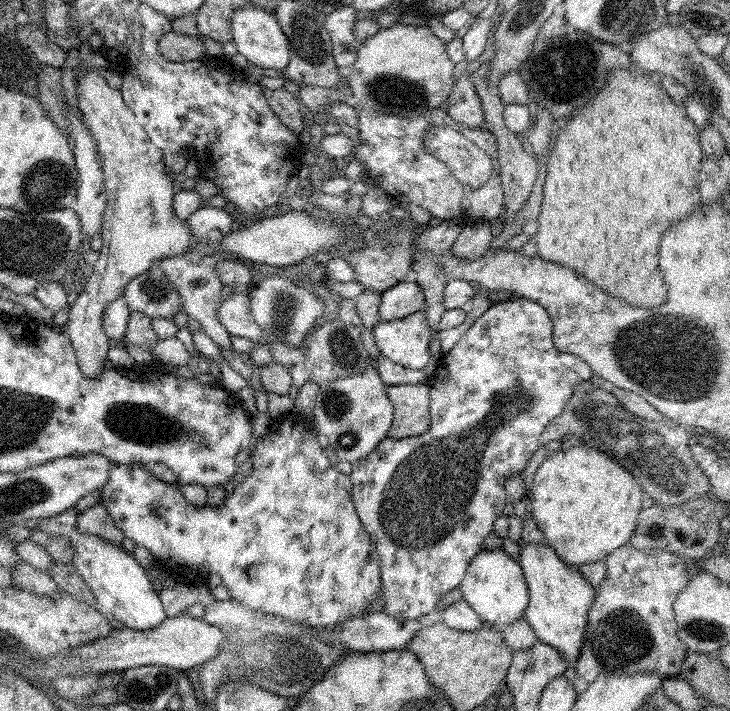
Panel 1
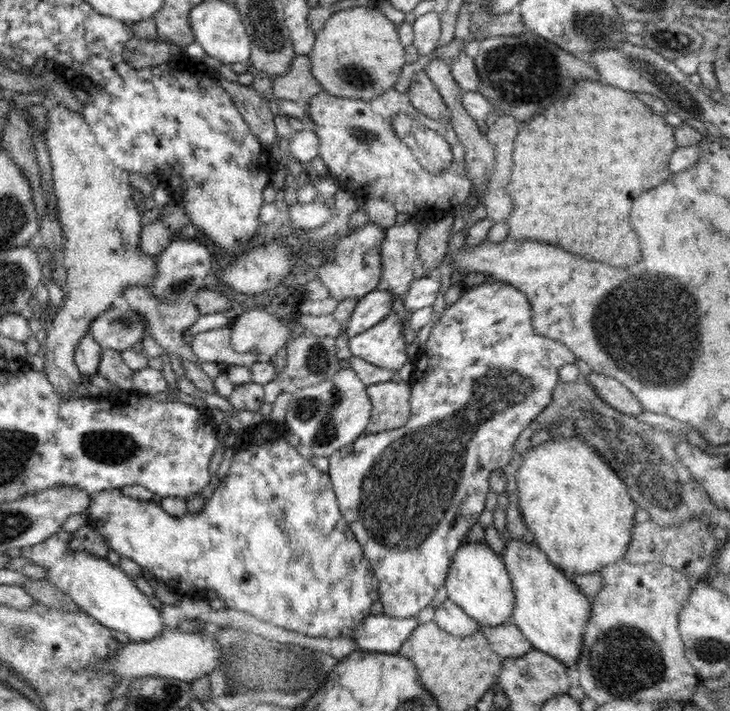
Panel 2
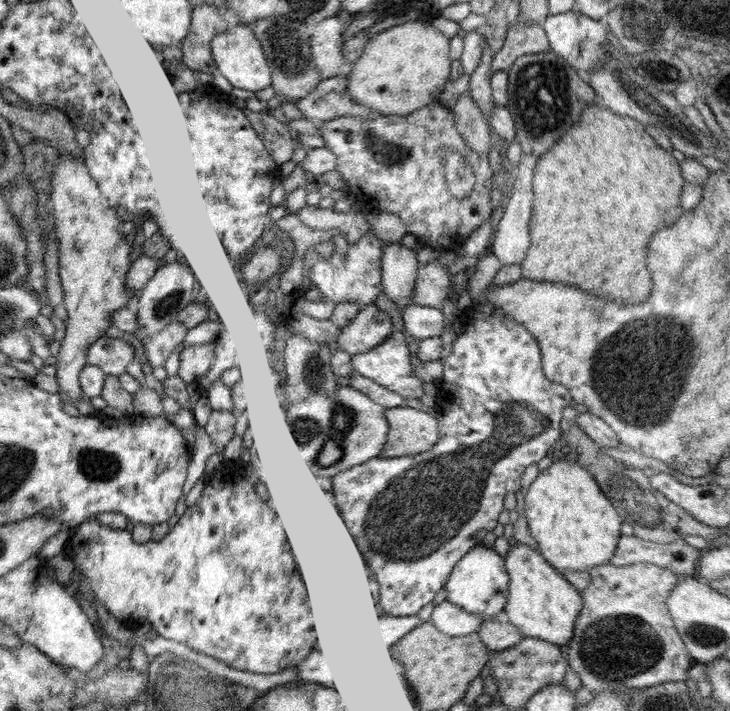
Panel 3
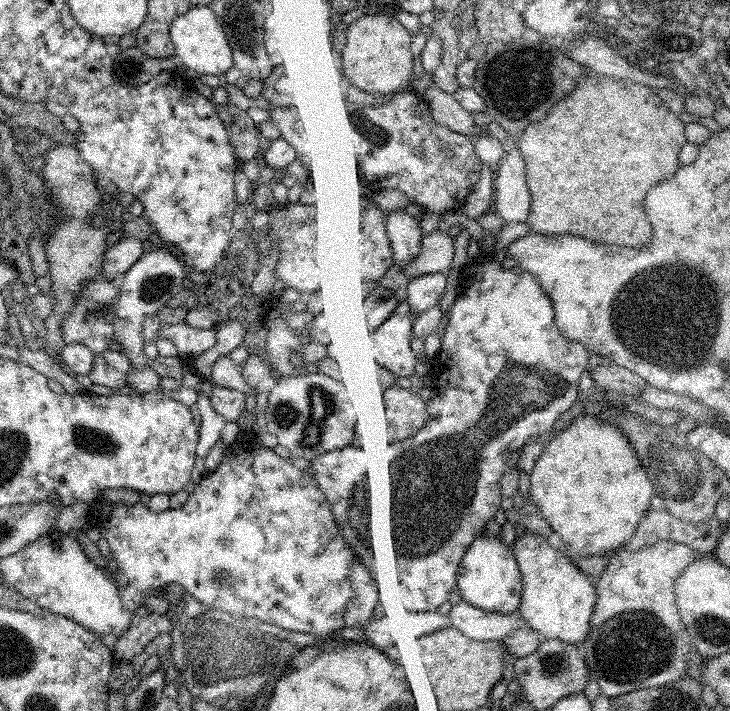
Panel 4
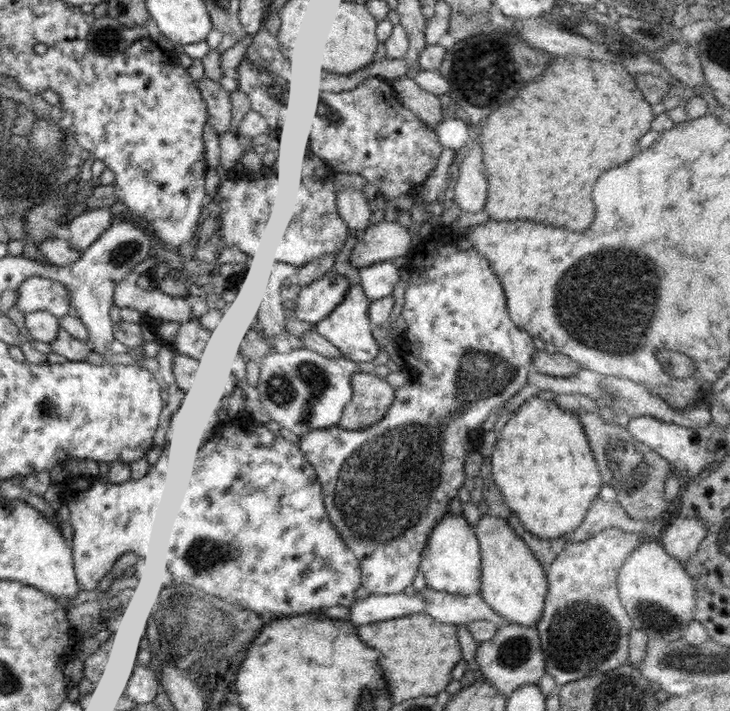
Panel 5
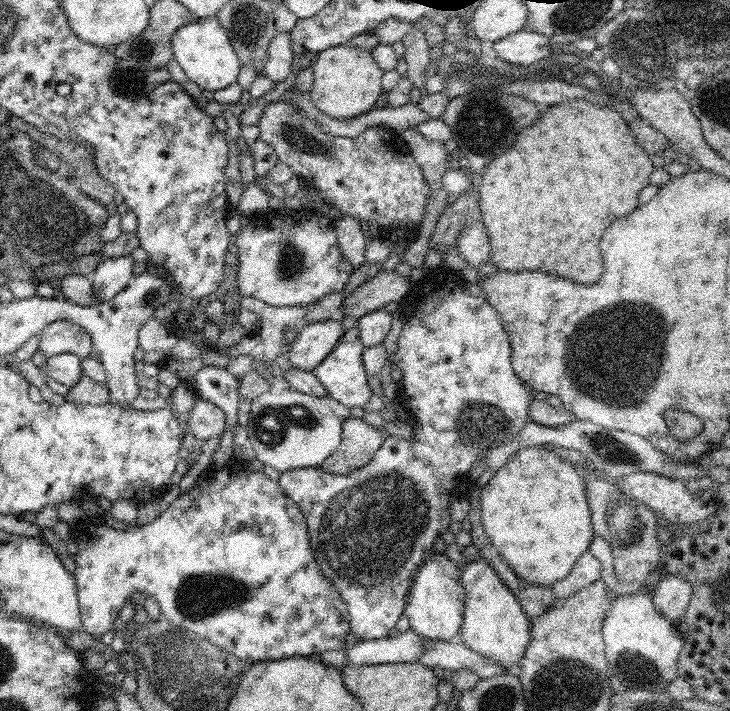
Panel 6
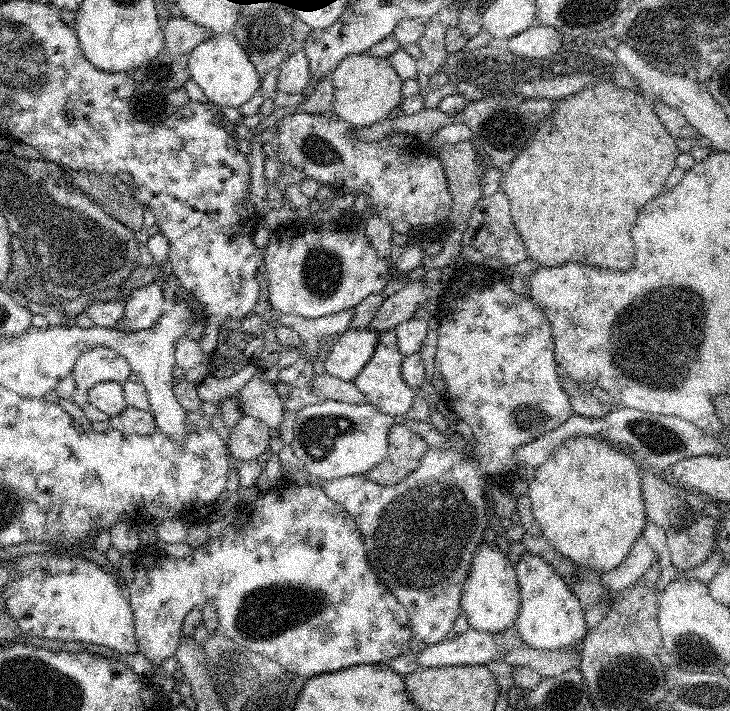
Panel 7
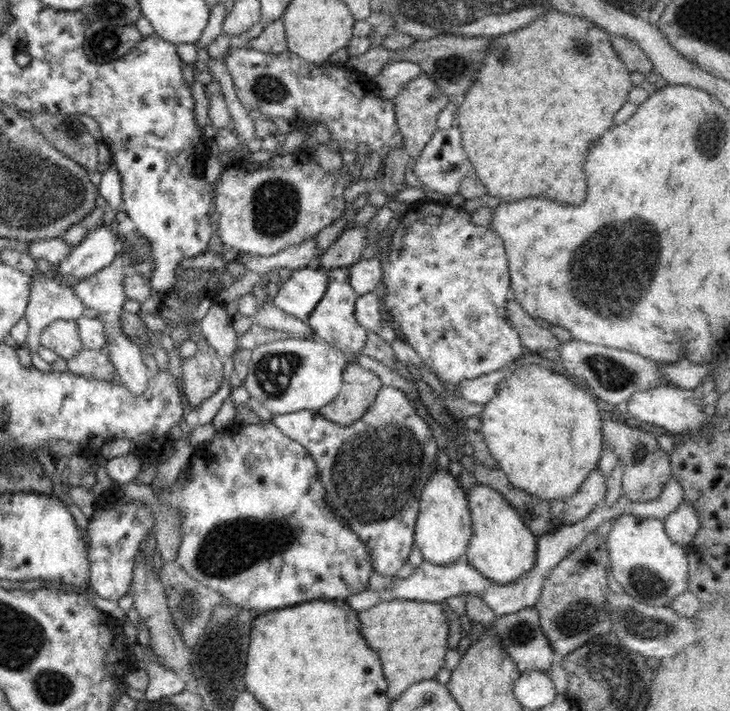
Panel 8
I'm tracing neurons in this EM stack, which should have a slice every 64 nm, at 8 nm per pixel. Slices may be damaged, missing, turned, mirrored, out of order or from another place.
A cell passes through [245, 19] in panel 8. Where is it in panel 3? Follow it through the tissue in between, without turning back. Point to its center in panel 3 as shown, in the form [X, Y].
[328, 32]

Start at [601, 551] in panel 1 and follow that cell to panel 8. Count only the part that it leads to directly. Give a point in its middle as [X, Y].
[547, 435]

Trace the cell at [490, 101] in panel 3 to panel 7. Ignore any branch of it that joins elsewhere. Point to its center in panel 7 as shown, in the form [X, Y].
[432, 44]

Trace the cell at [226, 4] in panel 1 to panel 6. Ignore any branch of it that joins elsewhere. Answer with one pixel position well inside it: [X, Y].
[153, 48]

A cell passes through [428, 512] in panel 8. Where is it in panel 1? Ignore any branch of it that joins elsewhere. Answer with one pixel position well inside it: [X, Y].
[494, 584]

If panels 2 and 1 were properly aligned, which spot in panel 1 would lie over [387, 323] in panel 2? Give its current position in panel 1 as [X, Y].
[413, 319]

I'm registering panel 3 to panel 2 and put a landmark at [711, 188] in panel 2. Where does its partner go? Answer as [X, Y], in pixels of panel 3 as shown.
[726, 231]

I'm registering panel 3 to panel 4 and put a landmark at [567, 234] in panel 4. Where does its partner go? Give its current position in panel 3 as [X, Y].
[565, 280]

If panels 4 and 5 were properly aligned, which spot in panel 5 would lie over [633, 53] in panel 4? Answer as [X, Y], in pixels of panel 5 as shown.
[612, 43]

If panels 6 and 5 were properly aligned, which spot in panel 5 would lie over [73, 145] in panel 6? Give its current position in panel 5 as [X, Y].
[50, 105]

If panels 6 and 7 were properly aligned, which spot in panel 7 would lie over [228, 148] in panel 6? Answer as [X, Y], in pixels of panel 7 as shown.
[253, 164]

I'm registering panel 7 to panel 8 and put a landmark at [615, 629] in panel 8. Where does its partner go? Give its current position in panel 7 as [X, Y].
[659, 694]

